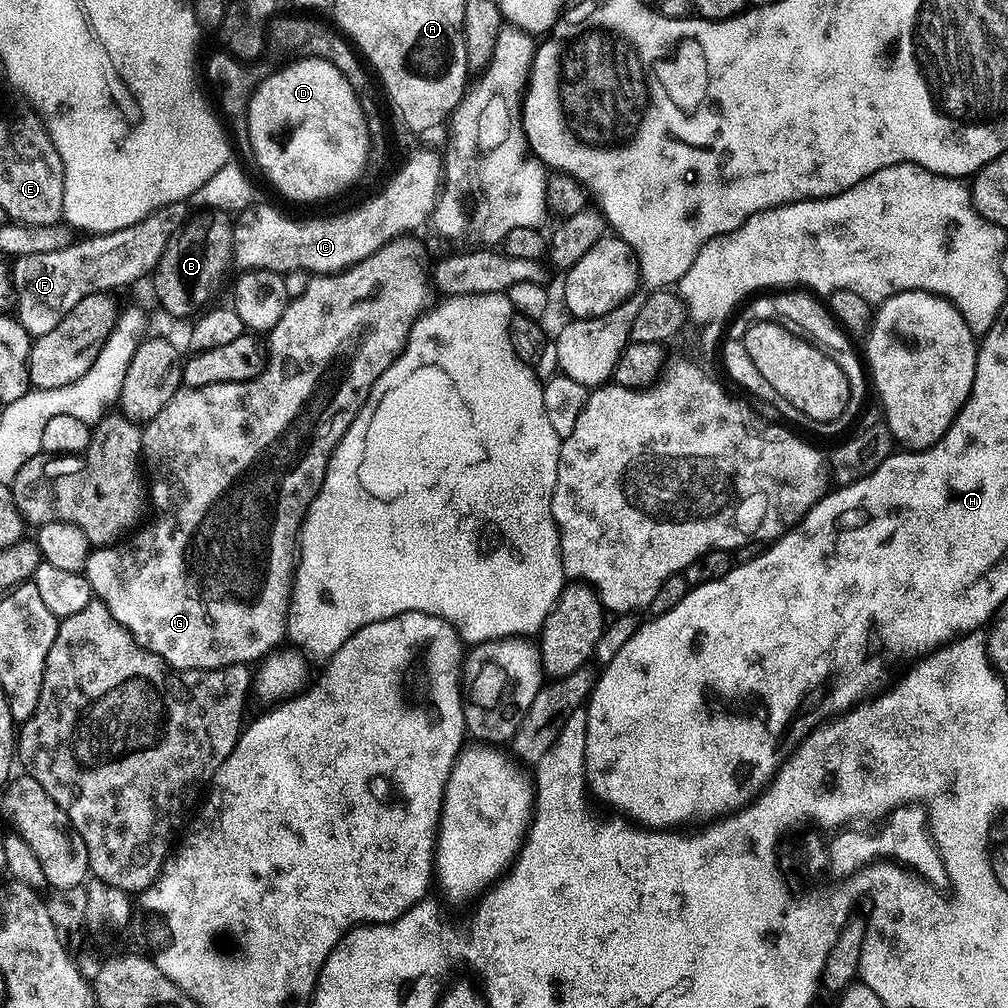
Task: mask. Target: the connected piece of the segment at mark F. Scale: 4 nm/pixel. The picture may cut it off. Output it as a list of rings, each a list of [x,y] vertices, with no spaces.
[[[183,203],[167,204],[125,228],[77,239],[51,254],[30,254],[17,259],[12,273],[20,325],[33,338],[47,334],[82,298],[95,292],[115,293],[116,288],[124,288],[144,275],[145,279],[155,269],[172,237],[184,227],[184,208]]]

